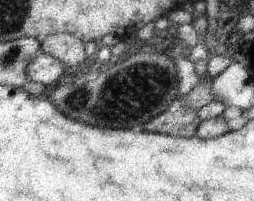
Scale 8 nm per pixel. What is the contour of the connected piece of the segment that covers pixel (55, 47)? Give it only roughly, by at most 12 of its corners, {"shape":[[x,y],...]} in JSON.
{"shape":[[51,34],[42,41],[45,54],[68,66],[89,61],[78,35]]}

